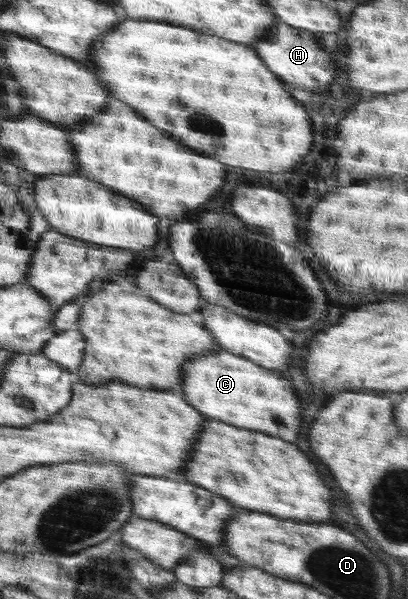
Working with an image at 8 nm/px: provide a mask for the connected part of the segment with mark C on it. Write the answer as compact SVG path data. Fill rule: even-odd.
M214 350L188 360L181 372L182 395L206 417L252 431L270 433L274 437L282 437L284 441L296 441L300 435L302 407L296 399L296 389L280 375L258 367L256 362L252 363L248 358L226 350Z

